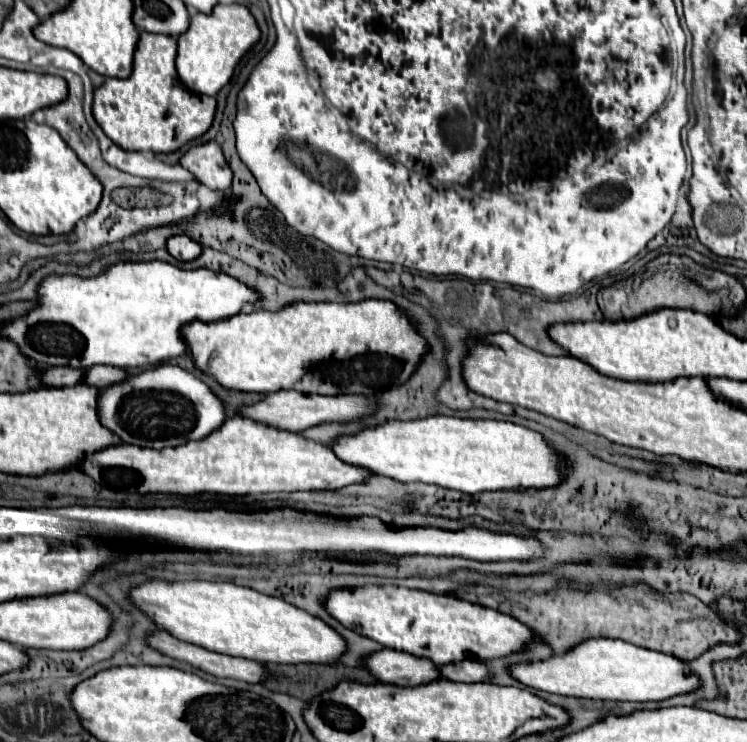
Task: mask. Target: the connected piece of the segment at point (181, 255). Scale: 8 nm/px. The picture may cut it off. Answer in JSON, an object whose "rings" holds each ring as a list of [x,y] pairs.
{"rings":[[[181,234],[181,236],[171,236],[167,240],[167,252],[177,260],[187,262],[187,260],[195,260],[201,254],[201,246],[195,240]]]}

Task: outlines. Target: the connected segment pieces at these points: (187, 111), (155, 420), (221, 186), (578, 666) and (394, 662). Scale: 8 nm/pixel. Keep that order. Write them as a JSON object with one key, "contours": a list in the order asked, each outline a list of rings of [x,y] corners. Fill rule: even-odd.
{"contours":[[[[141,32],[133,74],[127,80],[105,80],[105,84],[95,90],[93,116],[119,148],[169,154],[203,136],[211,128],[217,100],[205,94],[195,96],[185,88],[175,70],[175,56],[175,38]]],[[[161,364],[105,388],[99,396],[99,416],[103,426],[117,434],[125,444],[161,450],[207,438],[221,422],[225,422],[225,404],[191,372],[177,364]]],[[[207,142],[189,148],[187,154],[183,154],[181,158],[181,166],[187,168],[201,184],[213,190],[225,192],[231,186],[233,170],[229,170],[223,150],[217,142]]],[[[611,638],[585,640],[563,656],[553,656],[533,664],[517,664],[511,672],[519,682],[535,690],[591,700],[661,702],[701,688],[699,676],[695,676],[683,660]]],[[[389,648],[367,656],[365,666],[379,678],[379,682],[397,686],[421,686],[441,678],[441,674],[437,674],[437,666],[427,658],[417,658]]]]}

